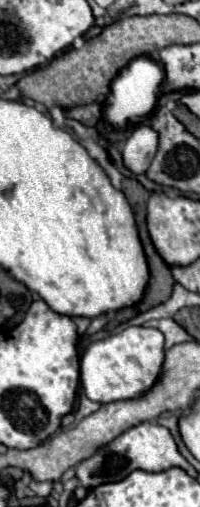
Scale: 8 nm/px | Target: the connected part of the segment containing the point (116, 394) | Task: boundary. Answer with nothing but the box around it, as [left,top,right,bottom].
[81,327,163,403]

